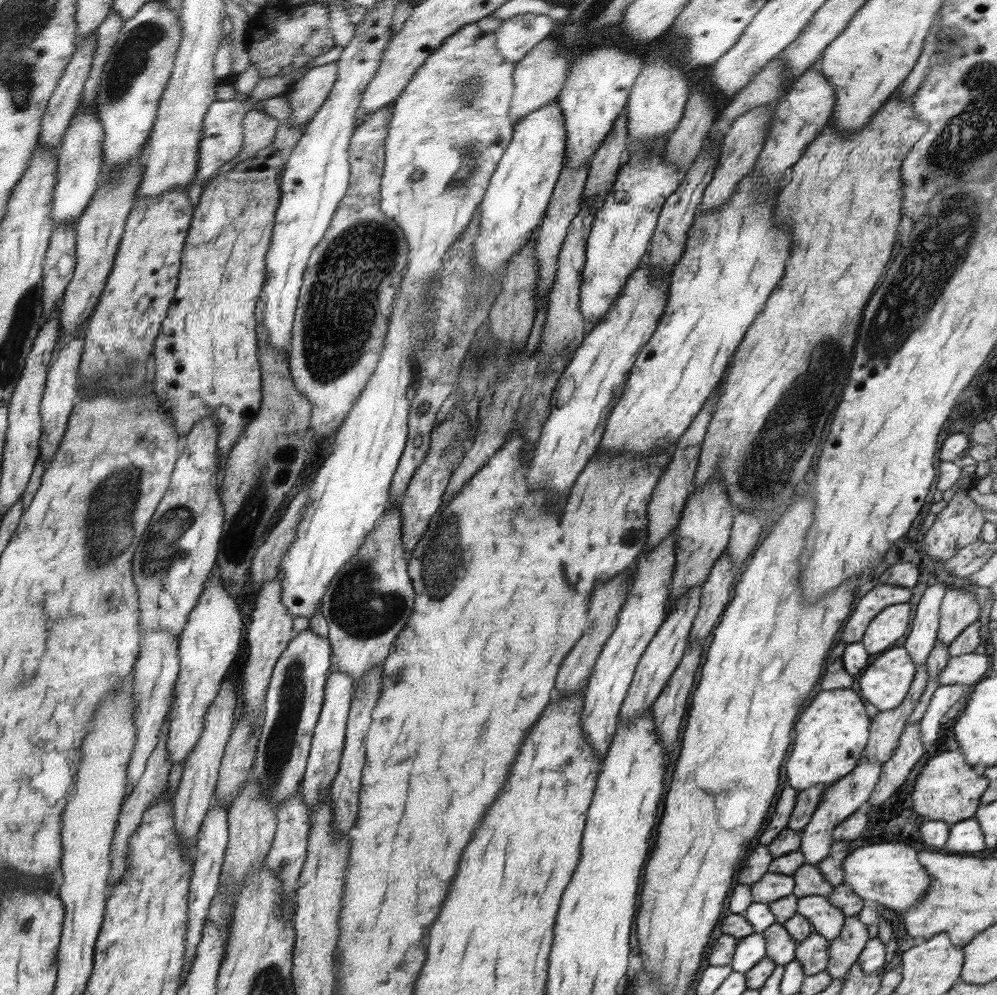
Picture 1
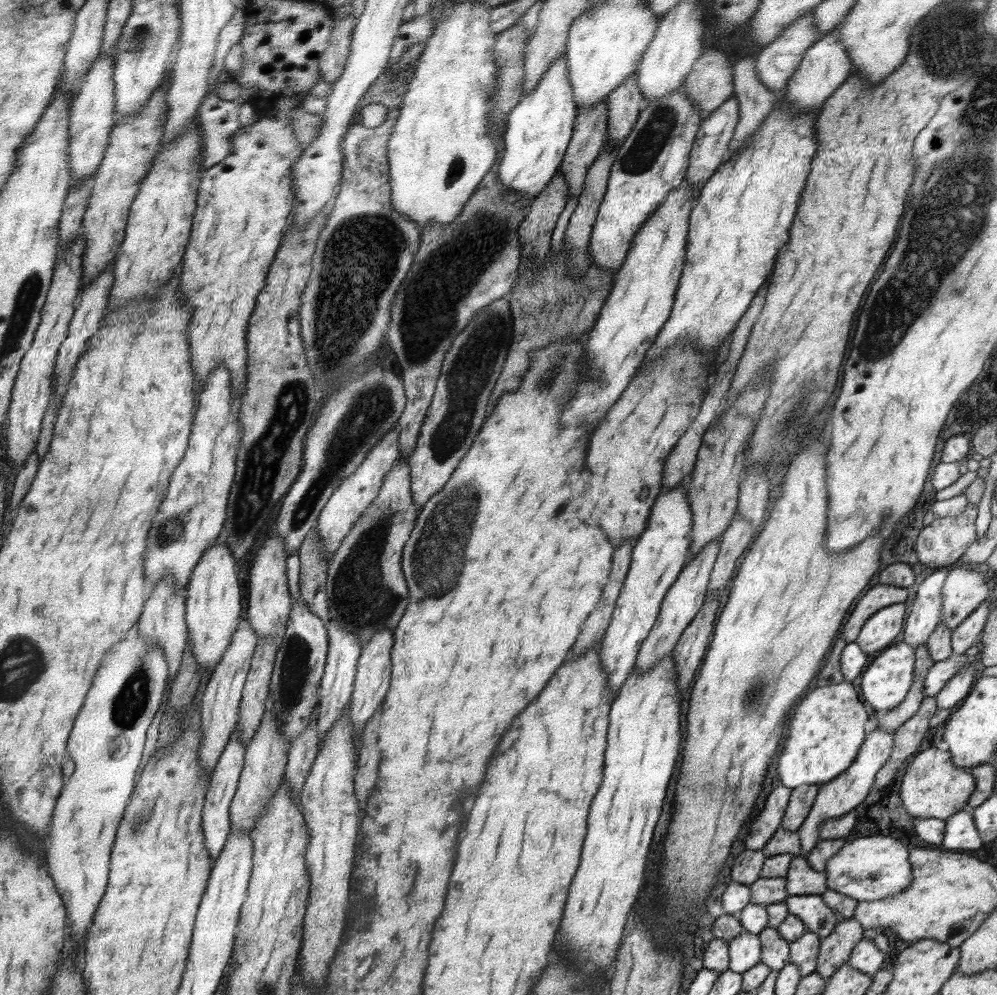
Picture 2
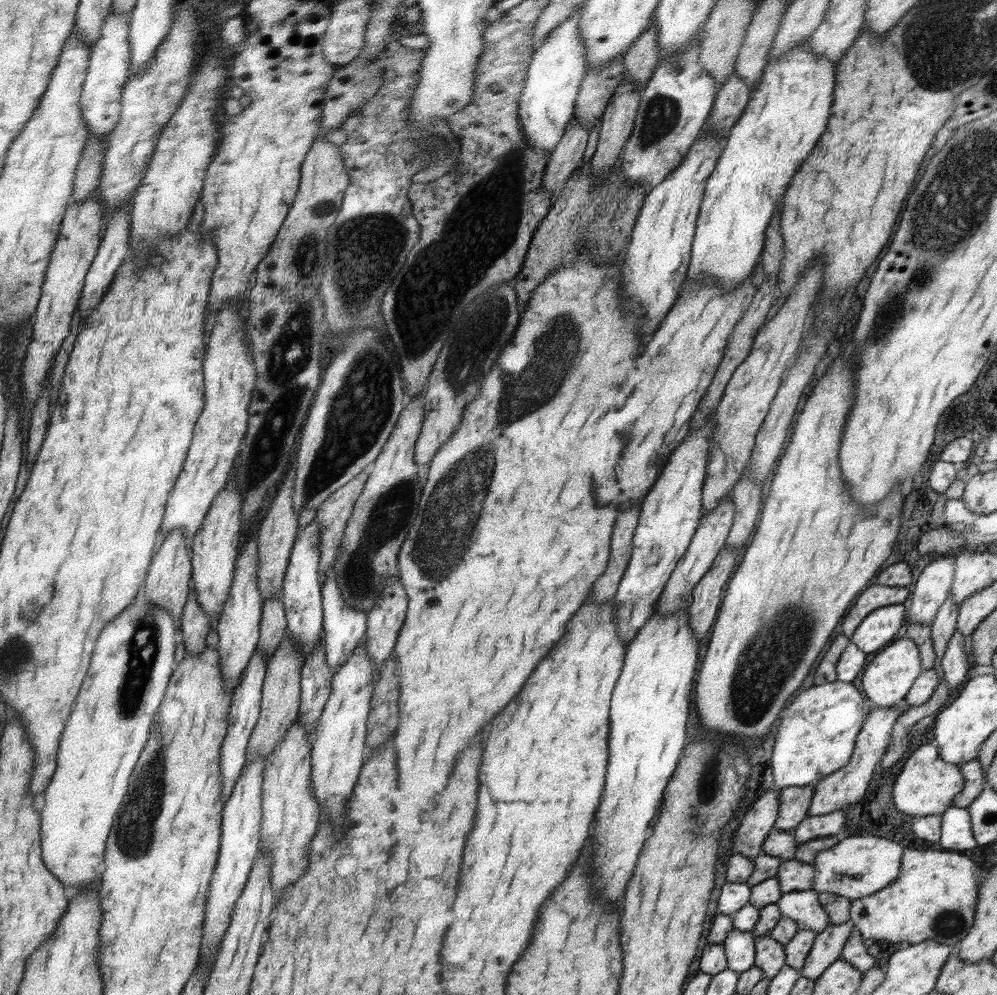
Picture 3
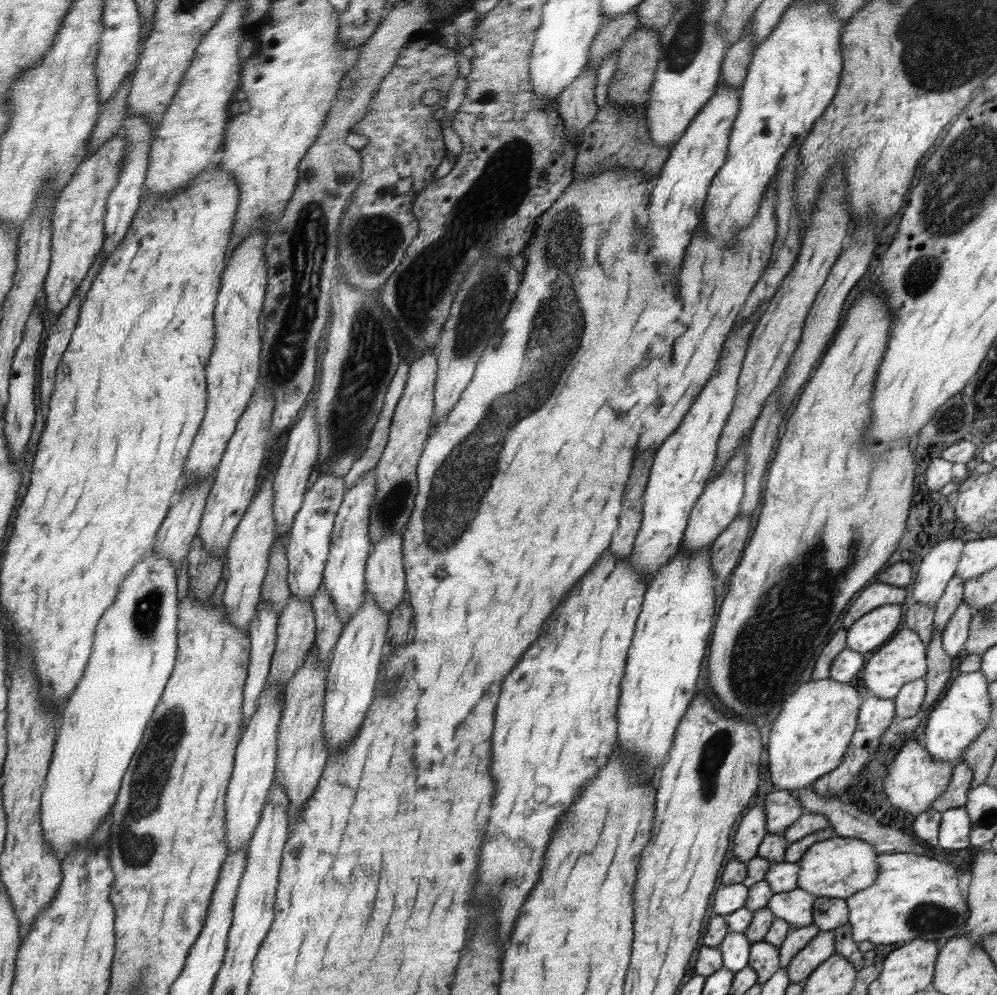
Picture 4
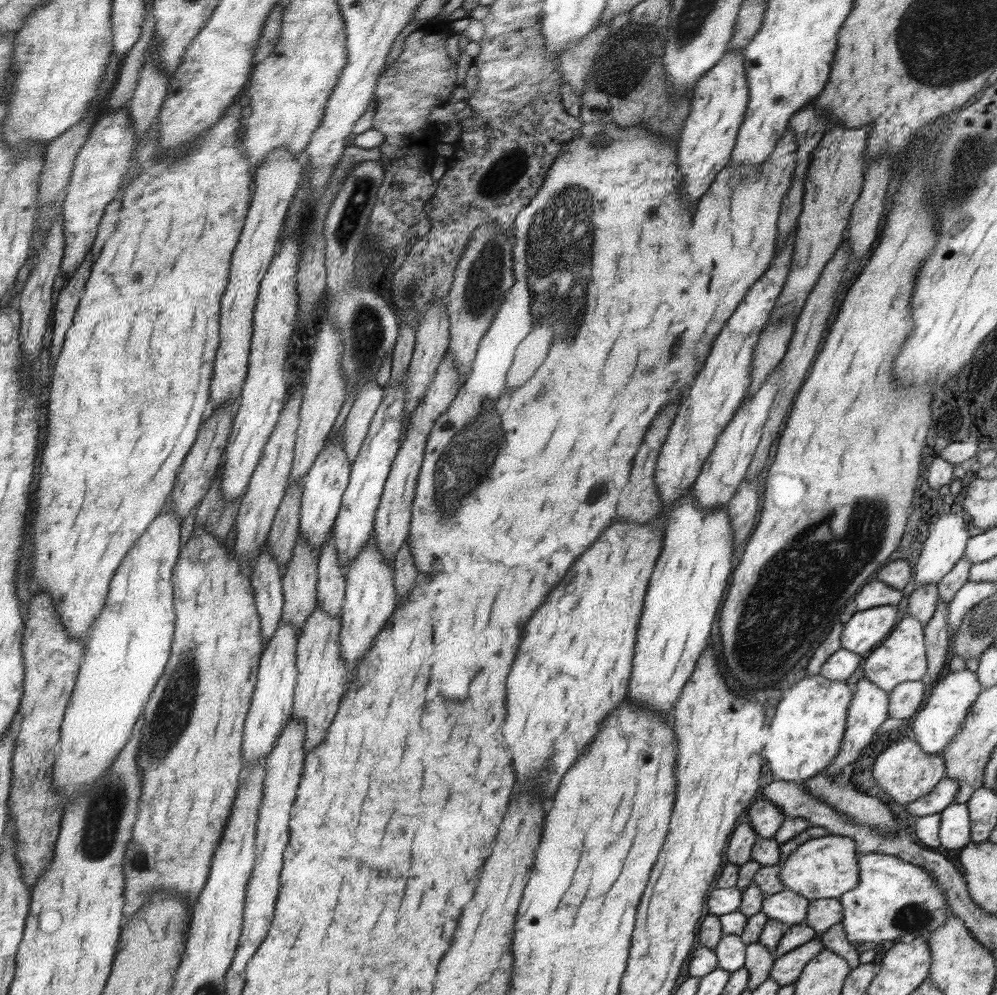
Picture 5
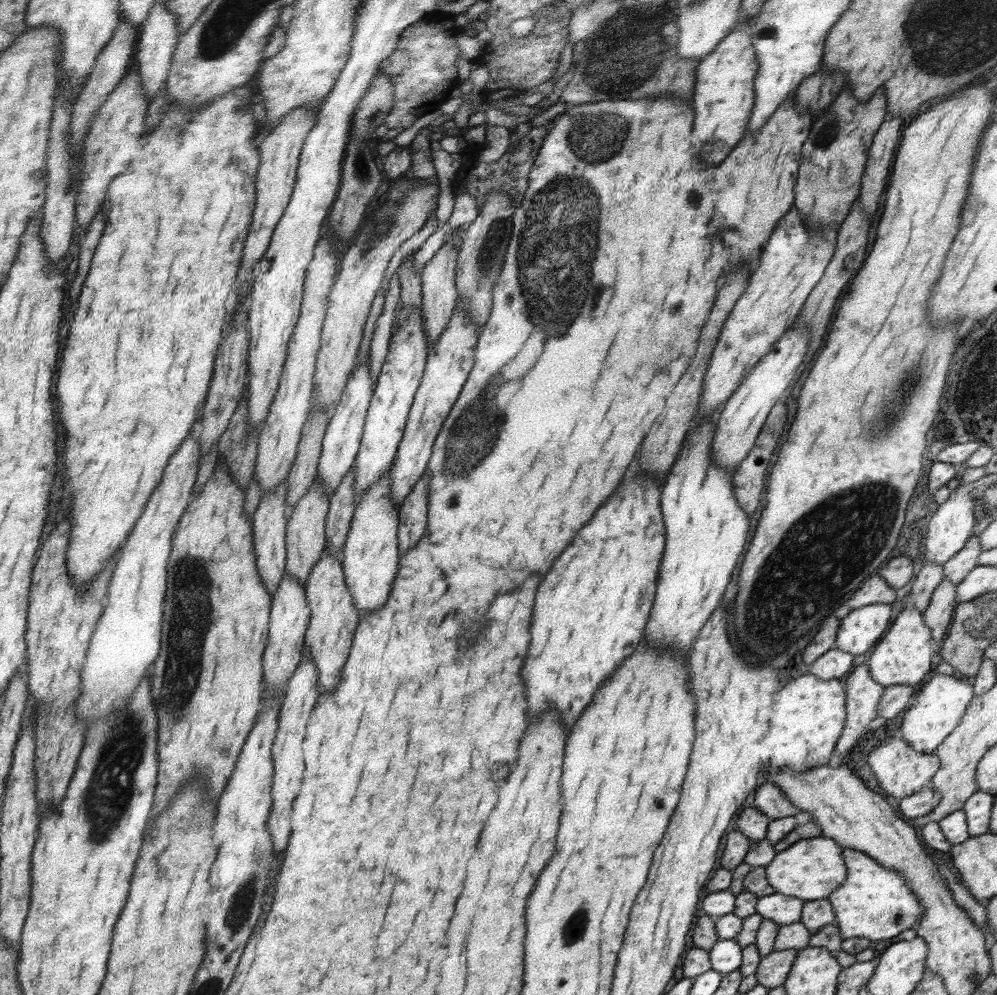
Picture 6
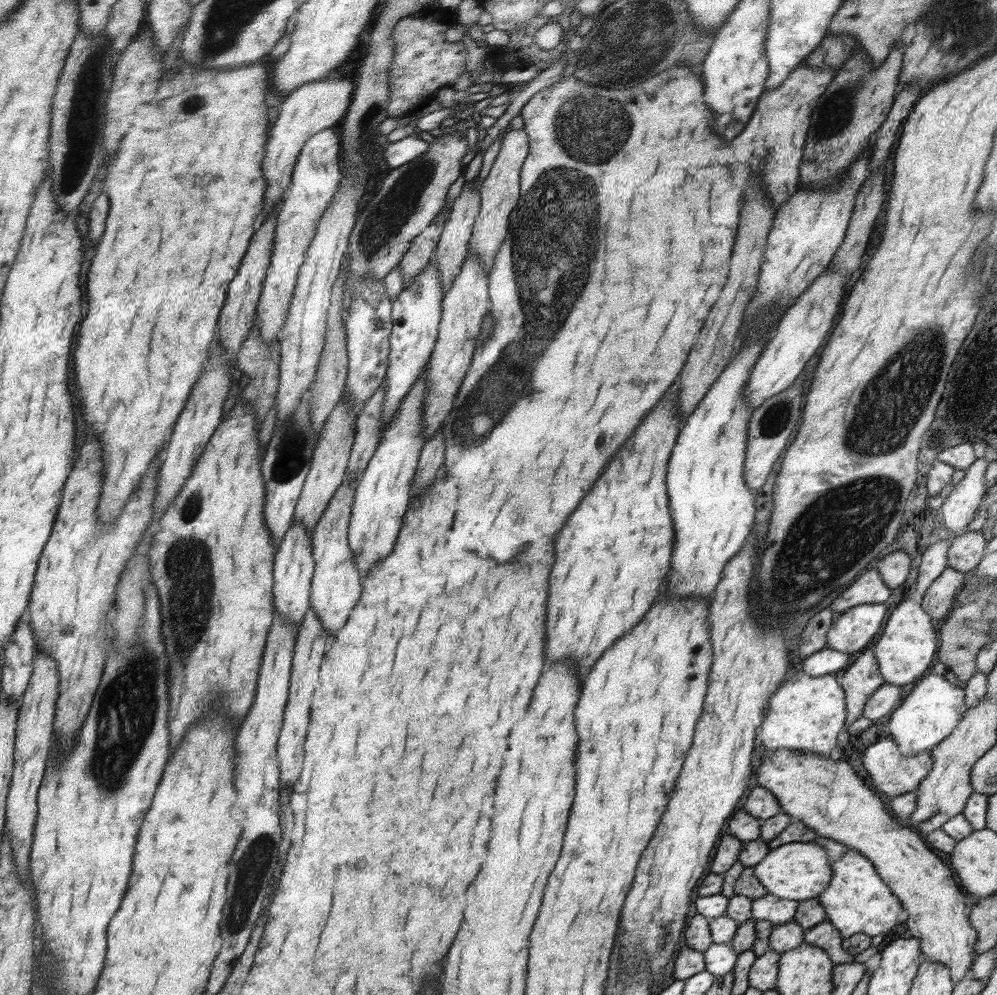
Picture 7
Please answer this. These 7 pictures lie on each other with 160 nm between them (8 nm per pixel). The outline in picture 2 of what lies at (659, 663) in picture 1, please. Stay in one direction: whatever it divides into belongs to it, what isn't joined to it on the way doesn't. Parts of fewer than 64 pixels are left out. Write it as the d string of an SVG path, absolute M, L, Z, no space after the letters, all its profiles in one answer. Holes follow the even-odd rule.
M721 536L704 545L704 548L701 548L693 559L689 559L674 584L668 589L666 596L661 600L660 612L656 622L652 625L649 636L642 641L637 654L635 666L639 673L651 671L653 664L656 664L666 655L672 654L682 631L691 623L692 617L696 616L696 613L702 608L709 590L710 575L719 553L720 543Z

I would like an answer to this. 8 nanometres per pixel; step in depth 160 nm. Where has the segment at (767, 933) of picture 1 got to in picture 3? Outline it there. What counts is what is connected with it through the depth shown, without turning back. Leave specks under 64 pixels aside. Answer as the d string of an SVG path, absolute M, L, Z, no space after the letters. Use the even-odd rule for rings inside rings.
M769 934L755 937L755 966L759 967L766 978L773 979L786 966L784 945L776 942Z

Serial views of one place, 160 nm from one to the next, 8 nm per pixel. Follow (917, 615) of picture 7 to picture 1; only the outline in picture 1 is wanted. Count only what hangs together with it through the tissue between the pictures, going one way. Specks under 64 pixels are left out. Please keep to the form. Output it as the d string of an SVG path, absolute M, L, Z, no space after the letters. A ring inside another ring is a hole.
M892 647L879 653L858 678L862 698L878 711L896 709L908 696L915 665L904 647Z

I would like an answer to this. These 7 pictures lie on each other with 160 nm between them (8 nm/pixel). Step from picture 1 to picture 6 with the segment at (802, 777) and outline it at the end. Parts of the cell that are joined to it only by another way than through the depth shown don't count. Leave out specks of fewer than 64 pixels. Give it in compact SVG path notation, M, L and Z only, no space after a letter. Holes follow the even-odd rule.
M804 674L792 682L788 682L782 690L776 692L774 696L774 712L772 712L772 722L770 722L770 732L766 742L770 744L770 762L772 766L792 767L795 771L804 772L809 768L828 765L836 748L836 740L842 734L846 718L846 690L842 680L820 680L813 674Z

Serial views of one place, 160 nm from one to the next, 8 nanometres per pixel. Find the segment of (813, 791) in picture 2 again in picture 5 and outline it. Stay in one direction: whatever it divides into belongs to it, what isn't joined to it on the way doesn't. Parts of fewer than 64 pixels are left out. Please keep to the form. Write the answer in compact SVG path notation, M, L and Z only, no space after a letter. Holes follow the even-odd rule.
M766 798L758 799L748 809L748 820L752 829L759 834L760 838L773 838L780 830L782 822L786 820L784 814L773 802Z

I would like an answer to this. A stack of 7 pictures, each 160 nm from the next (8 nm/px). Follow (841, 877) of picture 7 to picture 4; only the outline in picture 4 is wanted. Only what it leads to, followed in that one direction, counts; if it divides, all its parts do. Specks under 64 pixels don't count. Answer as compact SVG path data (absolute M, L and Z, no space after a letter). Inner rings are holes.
M910 852L882 853L876 857L876 880L860 892L855 892L845 901L849 910L849 923L852 927L852 940L860 943L870 940L878 944L903 944L914 939L934 941L944 946L953 936L963 934L969 917L969 908L964 904L964 896L956 877L956 868L946 860L929 856L916 856Z

